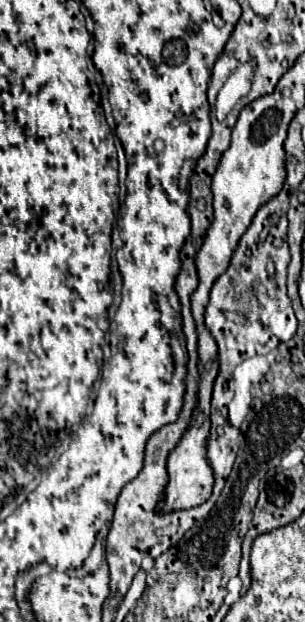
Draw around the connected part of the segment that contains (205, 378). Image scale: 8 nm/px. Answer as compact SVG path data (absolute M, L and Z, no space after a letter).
M216 359L214 363L208 363L210 369L202 369L202 391L200 391L200 403L192 417L192 425L188 427L188 433L180 439L180 445L170 453L168 457L168 475L170 481L166 485L166 497L160 503L160 511L174 511L174 509L190 509L196 505L202 505L212 495L214 487L214 473L206 459L206 443L210 437L210 399L212 399L212 379L216 377Z

